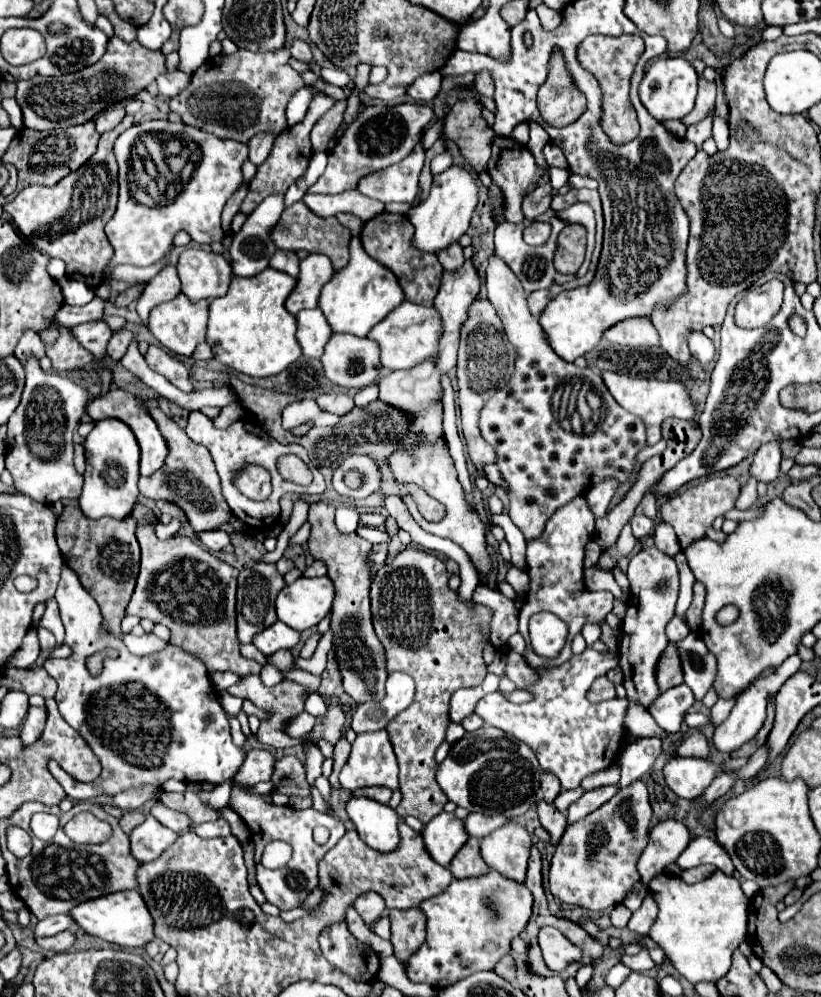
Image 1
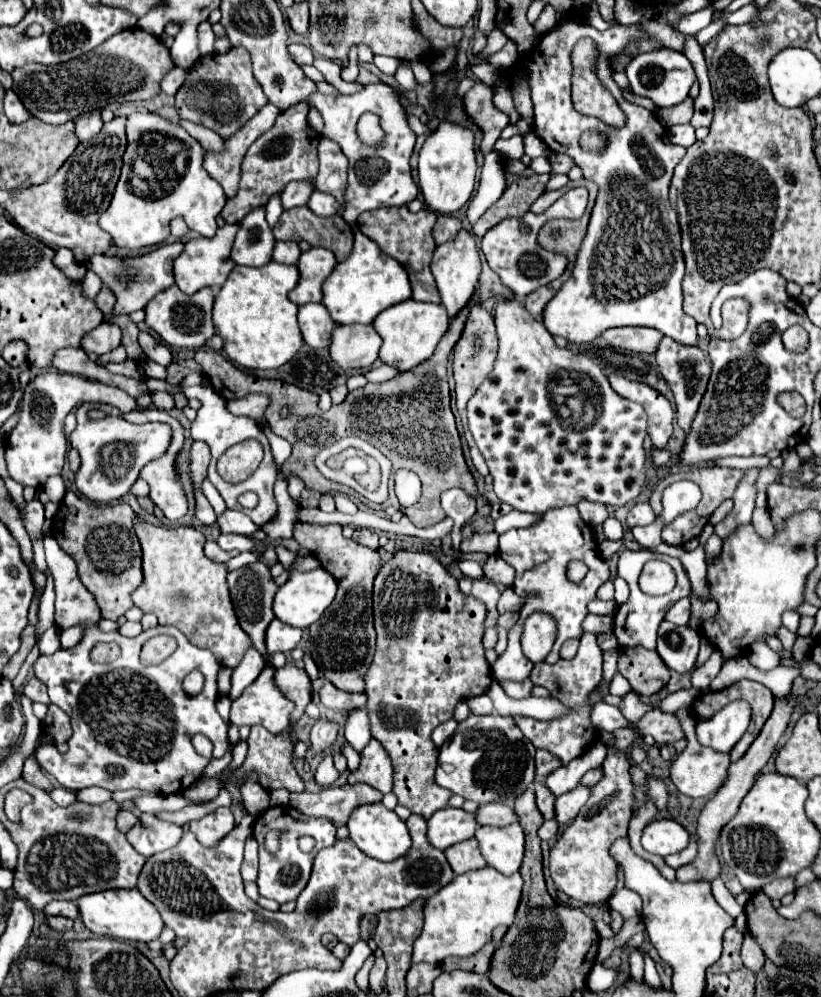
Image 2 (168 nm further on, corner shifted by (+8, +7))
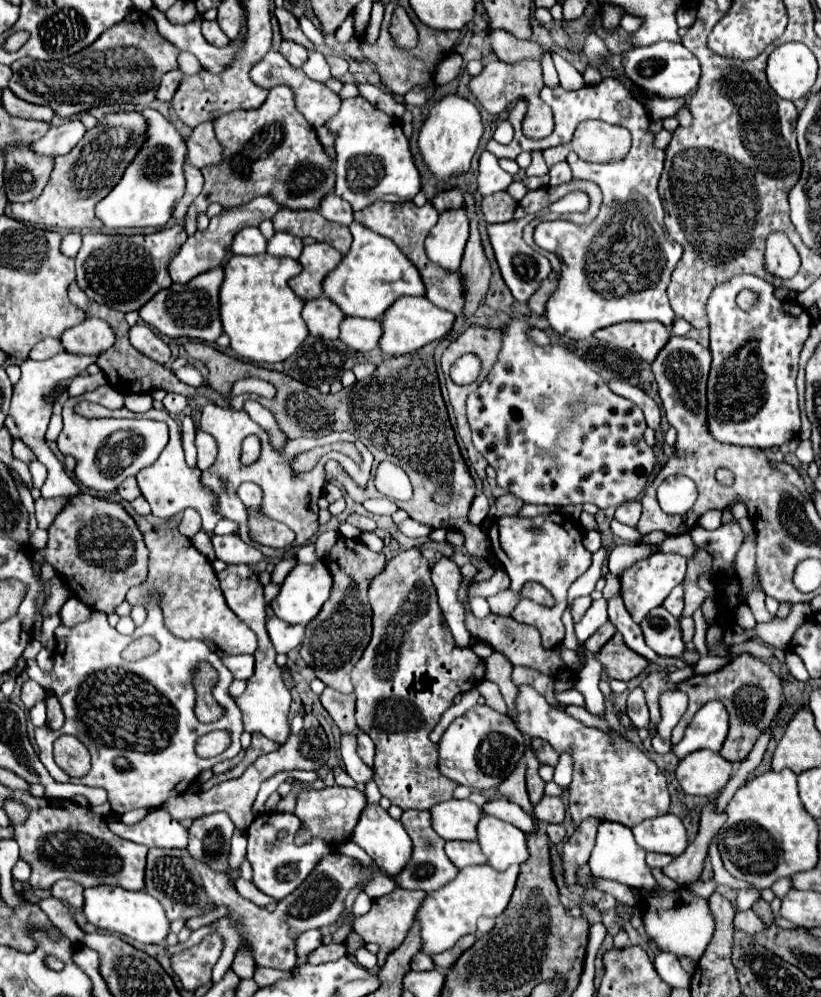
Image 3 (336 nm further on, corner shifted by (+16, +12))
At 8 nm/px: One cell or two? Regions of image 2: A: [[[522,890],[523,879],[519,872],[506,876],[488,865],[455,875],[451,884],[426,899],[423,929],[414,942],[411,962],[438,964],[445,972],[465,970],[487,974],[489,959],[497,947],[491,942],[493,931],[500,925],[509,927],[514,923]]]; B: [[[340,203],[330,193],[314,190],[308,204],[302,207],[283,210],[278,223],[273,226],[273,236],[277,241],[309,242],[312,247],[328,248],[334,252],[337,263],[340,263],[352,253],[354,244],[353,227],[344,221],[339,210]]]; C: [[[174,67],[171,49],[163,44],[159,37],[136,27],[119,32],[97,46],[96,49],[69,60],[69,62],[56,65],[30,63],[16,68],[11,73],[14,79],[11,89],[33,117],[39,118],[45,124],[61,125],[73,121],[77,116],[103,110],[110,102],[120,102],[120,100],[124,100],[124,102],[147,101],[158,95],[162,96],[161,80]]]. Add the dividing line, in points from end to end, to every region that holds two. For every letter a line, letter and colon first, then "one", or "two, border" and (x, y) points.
A: two, border (490, 941), (470, 955), (446, 957), (441, 964)
B: two, border (306, 205), (323, 217), (339, 214)
C: one

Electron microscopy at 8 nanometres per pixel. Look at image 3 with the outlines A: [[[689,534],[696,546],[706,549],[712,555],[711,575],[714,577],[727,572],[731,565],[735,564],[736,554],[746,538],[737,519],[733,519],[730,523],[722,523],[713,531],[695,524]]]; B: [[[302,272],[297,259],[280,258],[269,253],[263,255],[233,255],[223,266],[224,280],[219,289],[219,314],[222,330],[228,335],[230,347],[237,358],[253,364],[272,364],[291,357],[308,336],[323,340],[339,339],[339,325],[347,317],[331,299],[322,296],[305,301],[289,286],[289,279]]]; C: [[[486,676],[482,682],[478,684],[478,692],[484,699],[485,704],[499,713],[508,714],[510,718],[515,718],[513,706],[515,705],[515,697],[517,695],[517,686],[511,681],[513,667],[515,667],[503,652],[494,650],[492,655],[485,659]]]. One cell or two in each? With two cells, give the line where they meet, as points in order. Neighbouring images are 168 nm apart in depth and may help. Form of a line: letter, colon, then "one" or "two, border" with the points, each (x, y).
A: one
B: two, border (304, 302), (300, 315), (309, 335)
C: two, border (485, 678), (491, 679), (499, 689), (501, 696), (505, 700), (507, 713)

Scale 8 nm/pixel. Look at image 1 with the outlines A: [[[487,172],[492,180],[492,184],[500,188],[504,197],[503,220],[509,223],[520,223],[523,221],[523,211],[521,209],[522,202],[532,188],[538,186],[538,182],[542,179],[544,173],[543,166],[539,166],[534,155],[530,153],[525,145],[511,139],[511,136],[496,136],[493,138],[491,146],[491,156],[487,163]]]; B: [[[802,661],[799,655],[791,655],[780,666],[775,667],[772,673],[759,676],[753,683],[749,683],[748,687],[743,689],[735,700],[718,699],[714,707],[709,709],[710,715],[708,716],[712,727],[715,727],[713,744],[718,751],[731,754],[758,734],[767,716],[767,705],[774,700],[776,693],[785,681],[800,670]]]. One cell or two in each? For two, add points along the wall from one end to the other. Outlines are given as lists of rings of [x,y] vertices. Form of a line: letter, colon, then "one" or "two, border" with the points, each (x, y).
A: one
B: two, border (735, 700), (727, 716), (717, 728)

